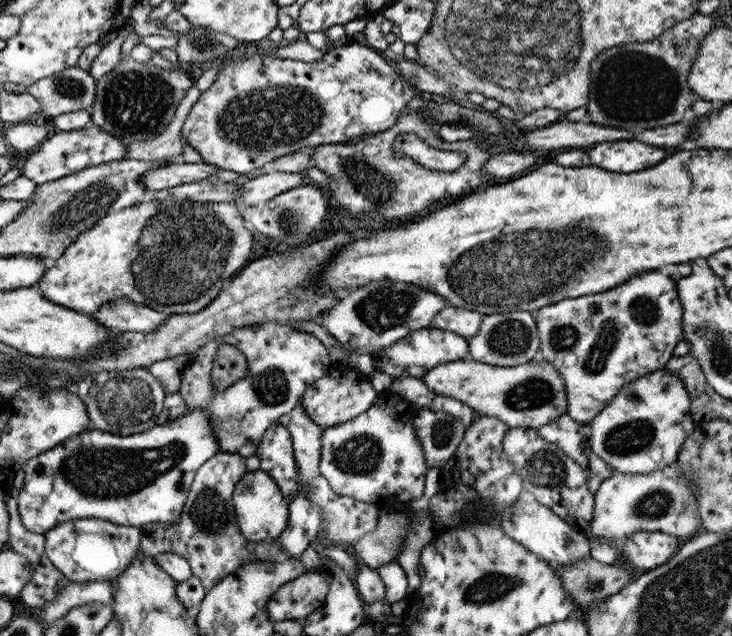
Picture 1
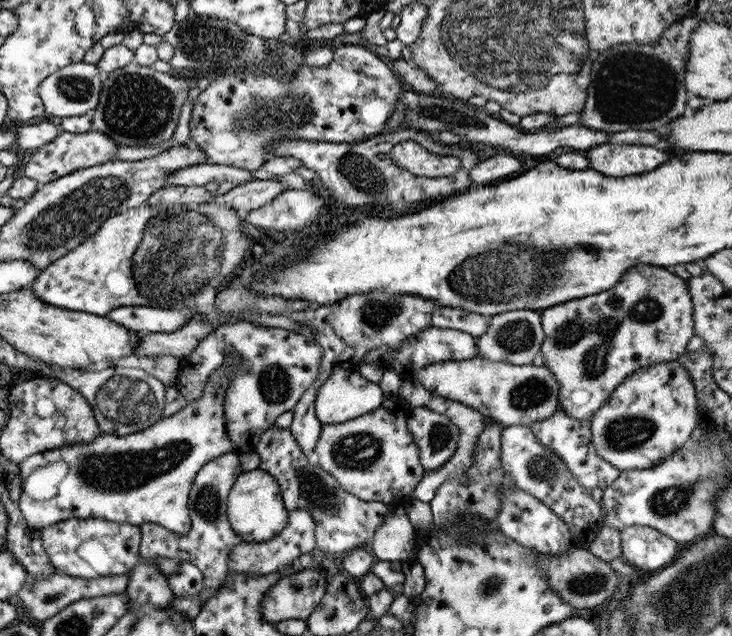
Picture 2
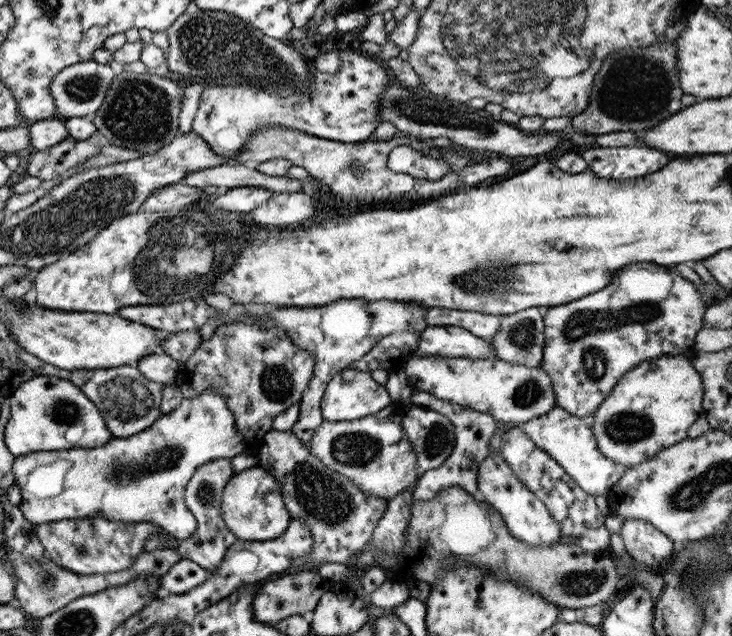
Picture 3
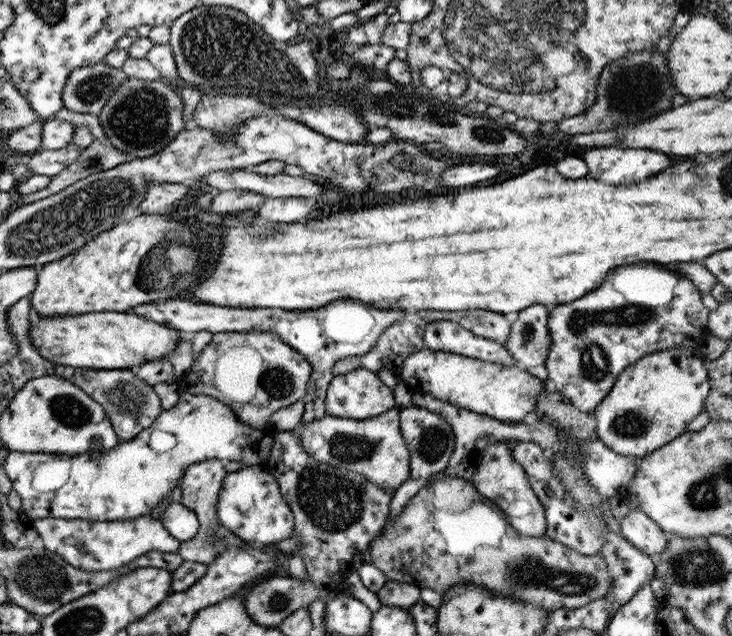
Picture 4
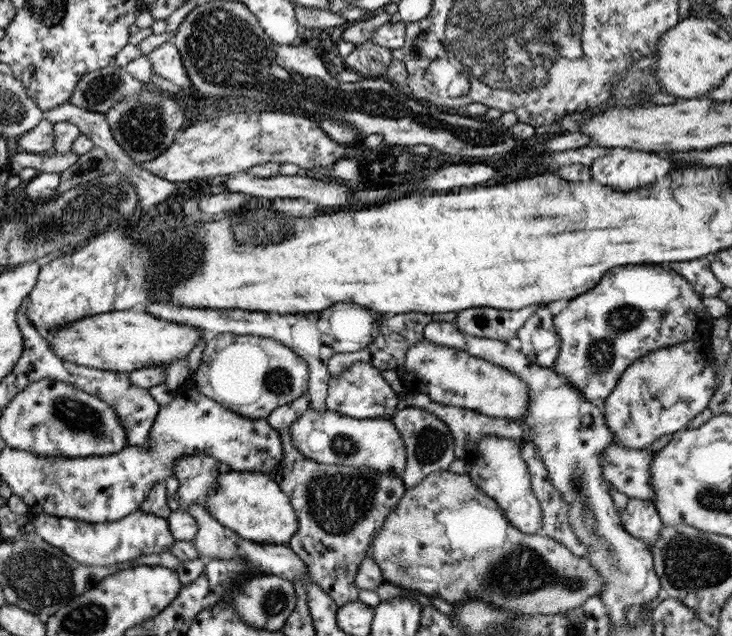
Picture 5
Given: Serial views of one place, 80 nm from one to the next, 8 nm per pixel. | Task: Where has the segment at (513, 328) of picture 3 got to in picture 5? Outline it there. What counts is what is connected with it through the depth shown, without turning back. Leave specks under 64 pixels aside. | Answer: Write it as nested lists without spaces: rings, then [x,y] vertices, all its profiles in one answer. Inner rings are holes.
[[[547,307],[534,310],[517,329],[516,338],[520,344],[518,351],[527,360],[552,368],[560,340]]]

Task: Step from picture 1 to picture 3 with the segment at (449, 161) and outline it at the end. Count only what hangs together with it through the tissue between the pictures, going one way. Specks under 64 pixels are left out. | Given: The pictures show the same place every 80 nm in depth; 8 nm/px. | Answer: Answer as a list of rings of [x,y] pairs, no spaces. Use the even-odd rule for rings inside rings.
[[[399,145],[388,152],[386,167],[413,178],[437,180],[450,171],[450,162],[427,157],[410,146]]]

